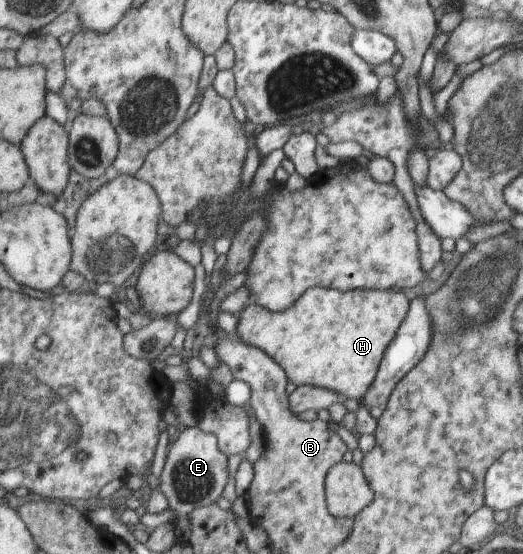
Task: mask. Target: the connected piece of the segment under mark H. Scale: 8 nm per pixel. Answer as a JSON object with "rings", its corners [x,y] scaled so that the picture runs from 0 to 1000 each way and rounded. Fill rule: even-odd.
{"rings":[[[614,518],[593,520],[541,563],[516,563],[501,551],[480,542],[467,552],[457,570],[451,606],[468,621],[509,635],[547,670],[551,686],[566,697],[595,695],[644,708],[654,718],[690,724],[694,713],[713,697],[723,664],[736,646],[746,619],[751,617],[761,592],[784,567],[786,534],[757,520],[740,523],[679,522],[650,525]]]}

